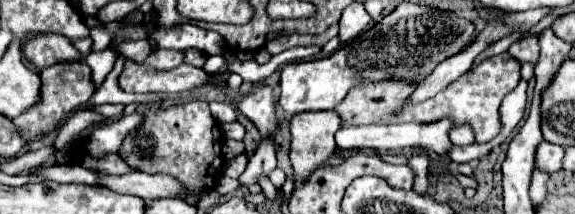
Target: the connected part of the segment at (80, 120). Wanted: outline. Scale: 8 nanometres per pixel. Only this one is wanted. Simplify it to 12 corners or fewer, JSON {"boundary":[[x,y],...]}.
{"boundary":[[84,110],[62,126],[54,140],[62,150],[76,134],[106,120],[96,110]]}

